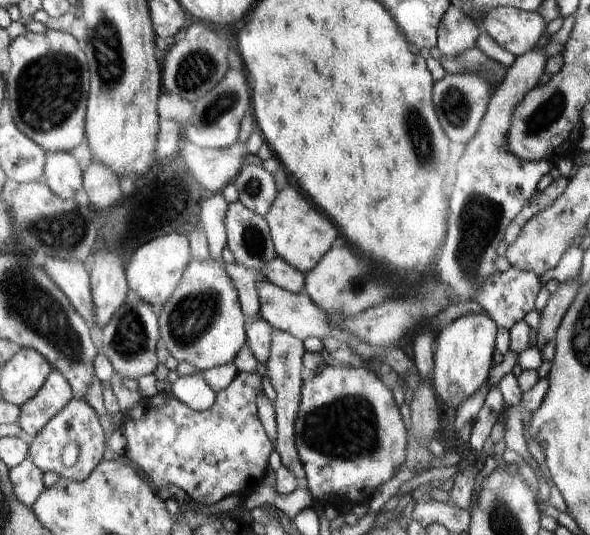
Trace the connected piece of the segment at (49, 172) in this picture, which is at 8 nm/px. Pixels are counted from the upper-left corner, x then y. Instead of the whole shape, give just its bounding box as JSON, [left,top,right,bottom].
[43,152,82,200]

